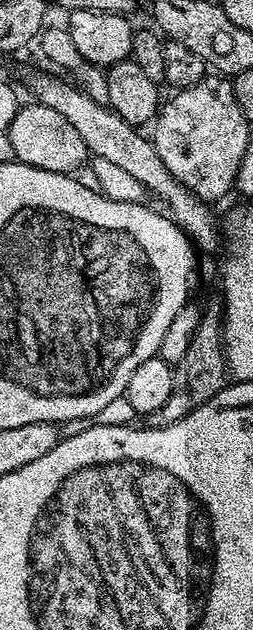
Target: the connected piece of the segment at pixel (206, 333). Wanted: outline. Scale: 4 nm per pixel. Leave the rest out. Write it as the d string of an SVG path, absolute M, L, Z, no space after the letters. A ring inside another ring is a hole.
M219 301L212 302L202 310L200 327L198 332L194 332L194 340L190 343L190 348L182 360L174 364L172 372L172 387L170 388L170 400L162 404L154 413L147 415L148 426L169 426L182 416L194 412L202 404L206 404L226 385L226 365L223 336L221 334L222 306Z

